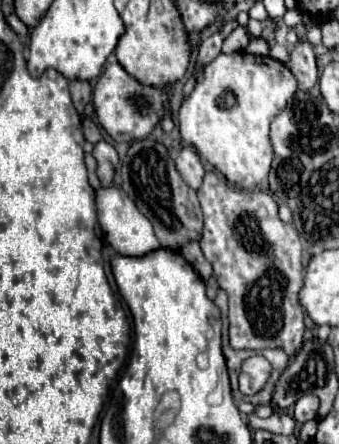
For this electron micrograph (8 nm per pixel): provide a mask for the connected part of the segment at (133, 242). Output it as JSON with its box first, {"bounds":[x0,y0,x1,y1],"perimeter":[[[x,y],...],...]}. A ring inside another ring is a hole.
{"bounds":[95,185,159,255],"perimeter":[[[117,185],[99,187],[95,191],[95,209],[105,239],[119,255],[145,255],[149,251],[159,249],[159,241],[151,229],[151,221],[147,221],[147,217],[143,217],[143,213],[135,209],[135,203],[127,197],[127,193],[123,193],[121,187]]]}

